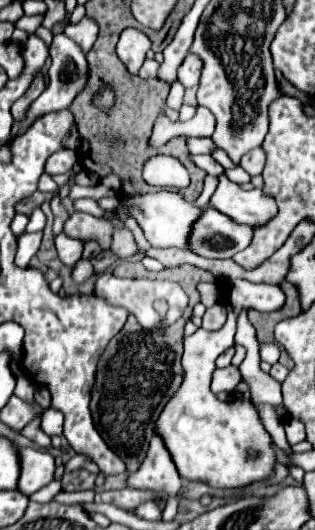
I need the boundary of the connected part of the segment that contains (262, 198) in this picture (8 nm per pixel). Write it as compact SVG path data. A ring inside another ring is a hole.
M220 174L220 184L210 198L210 204L222 214L234 218L238 224L246 224L250 228L264 226L278 214L278 206L270 194L262 188L242 190L238 184L230 182L224 174Z

